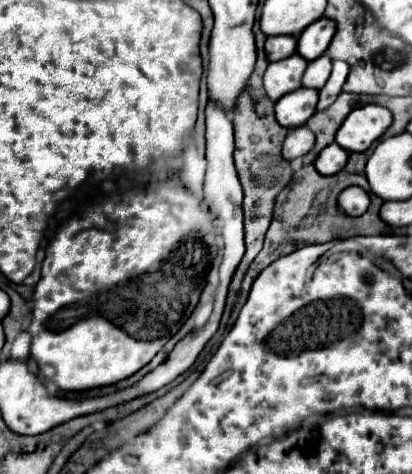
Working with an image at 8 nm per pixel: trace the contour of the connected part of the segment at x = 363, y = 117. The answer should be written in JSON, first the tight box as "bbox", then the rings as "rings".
{"bbox":[336,105,392,153],"rings":[[[364,105],[354,109],[336,133],[336,143],[346,151],[362,153],[390,127],[392,115],[380,105]]]}

